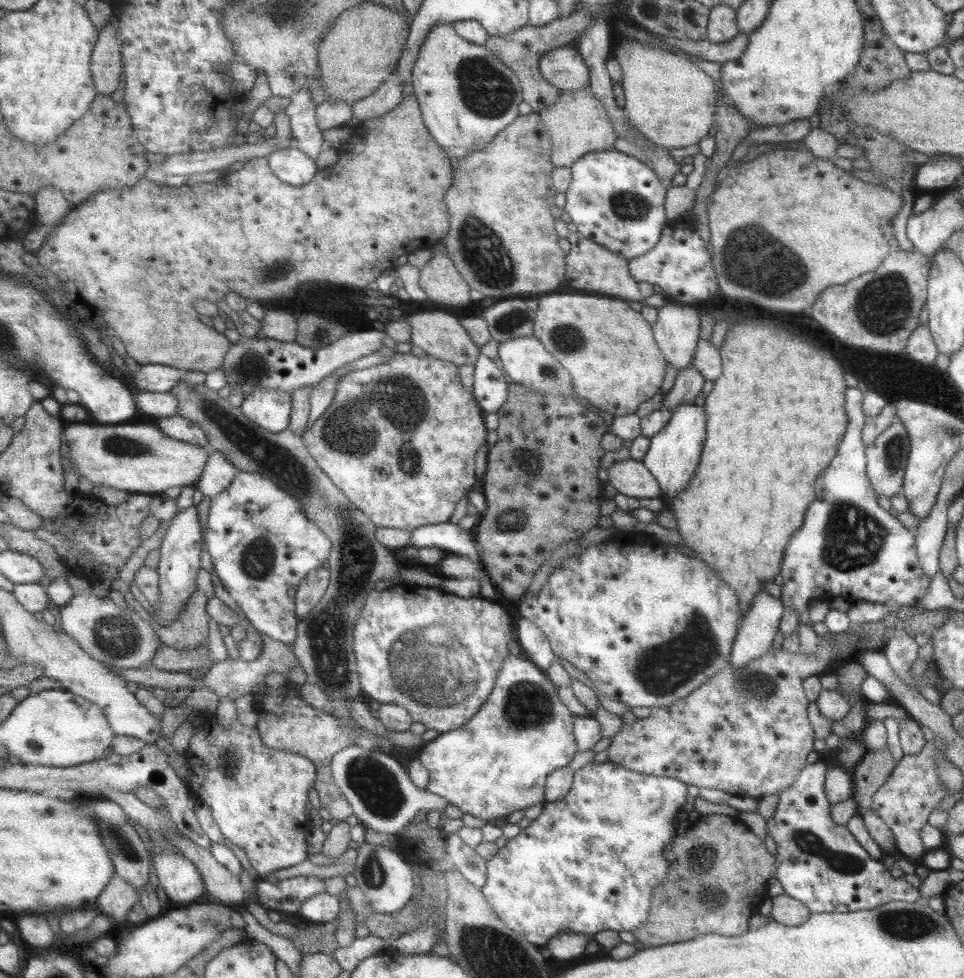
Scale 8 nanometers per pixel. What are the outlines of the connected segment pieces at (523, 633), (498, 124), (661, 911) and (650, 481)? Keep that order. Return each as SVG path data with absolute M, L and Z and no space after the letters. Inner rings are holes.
M521 618L517 622L515 634L515 641L522 650L522 656L545 672L550 662L555 660L555 656L541 630L529 620Z
M437 23L425 35L415 57L410 79L423 124L453 164L461 157L466 157L466 154L481 149L499 130L520 115L518 104L522 101L522 88L517 75L483 45L467 42L458 35L451 23Z
M711 814L700 815L684 834L675 835L662 850L668 860L665 880L652 890L650 909L645 922L631 932L647 946L685 942L702 934L739 936L749 930L748 918L758 913L758 907L768 897L768 881L775 876L776 855L765 849L761 841L737 817Z
M624 459L615 461L606 471L606 483L617 493L637 499L655 499L660 496L659 485L641 461Z

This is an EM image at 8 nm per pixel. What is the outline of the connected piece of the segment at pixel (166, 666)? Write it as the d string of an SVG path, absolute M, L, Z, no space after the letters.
M161 645L157 652L155 652L149 666L169 672L187 672L189 670L199 670L199 668L203 668L206 664L210 664L208 658L208 650L205 645L182 651Z

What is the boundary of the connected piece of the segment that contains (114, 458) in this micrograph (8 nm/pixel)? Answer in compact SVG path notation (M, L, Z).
M151 424L91 426L65 425L69 459L77 476L86 477L95 487L114 488L128 494L163 494L172 486L189 486L201 476L209 450L167 436Z

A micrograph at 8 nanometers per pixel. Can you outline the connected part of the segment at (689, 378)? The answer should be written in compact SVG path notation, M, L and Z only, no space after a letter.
M691 366L677 371L674 385L664 394L661 407L673 410L685 402L691 402L701 393L705 379Z

